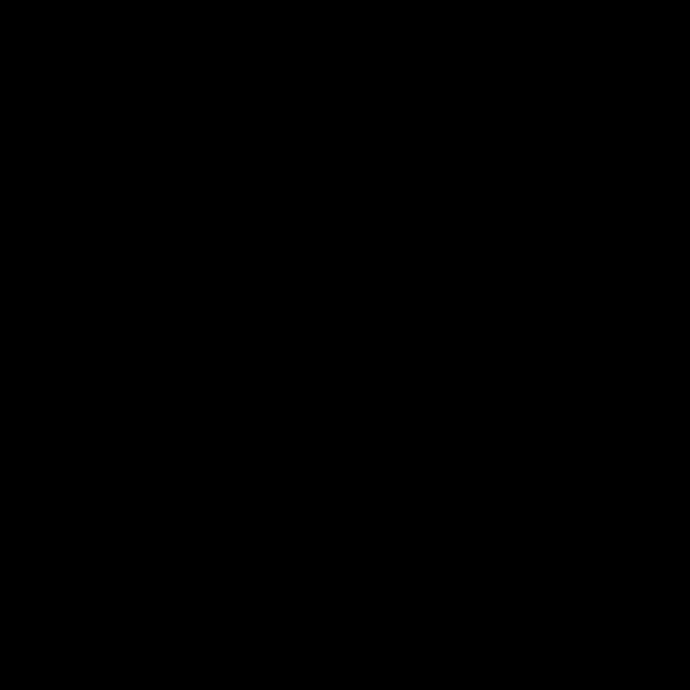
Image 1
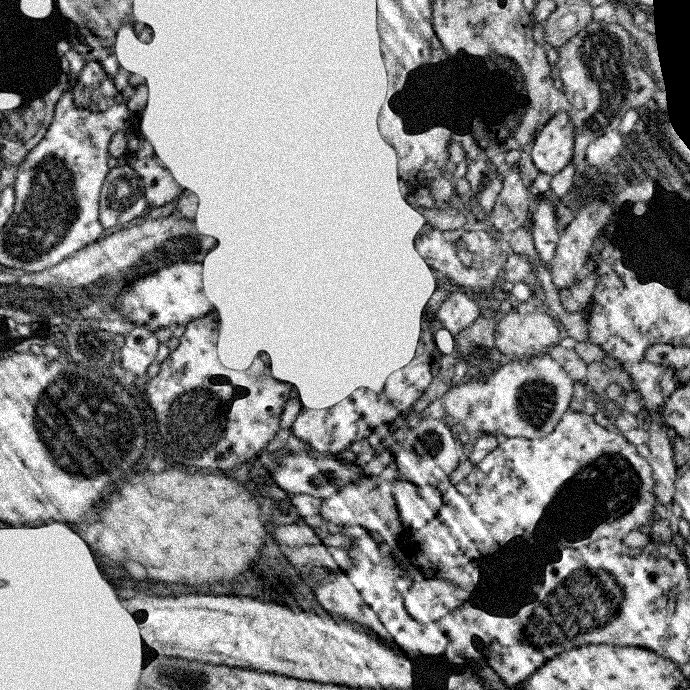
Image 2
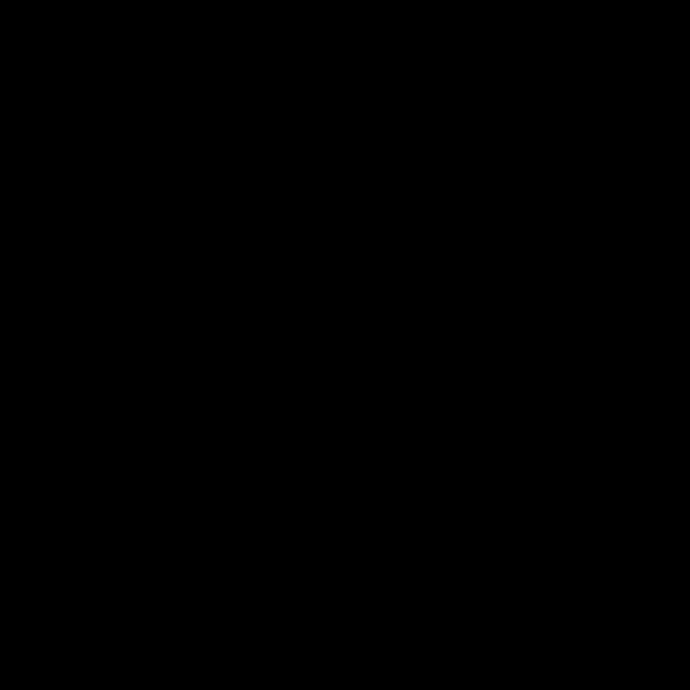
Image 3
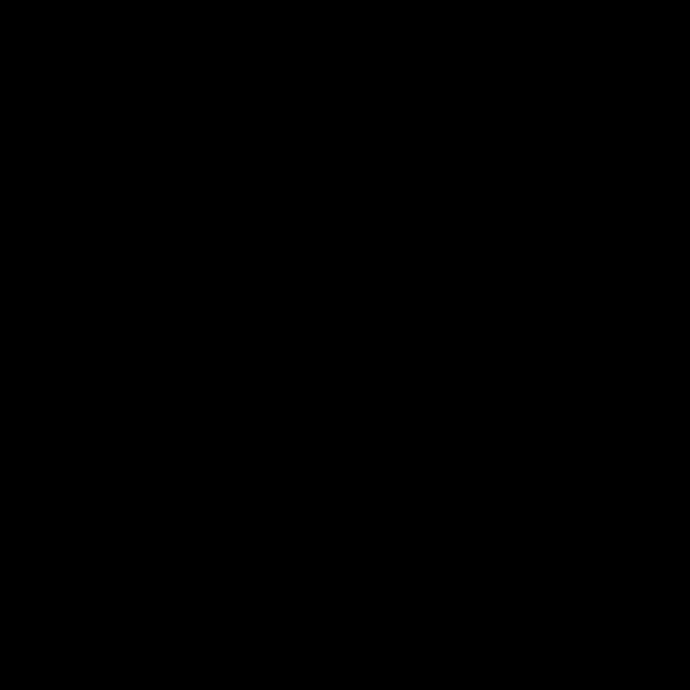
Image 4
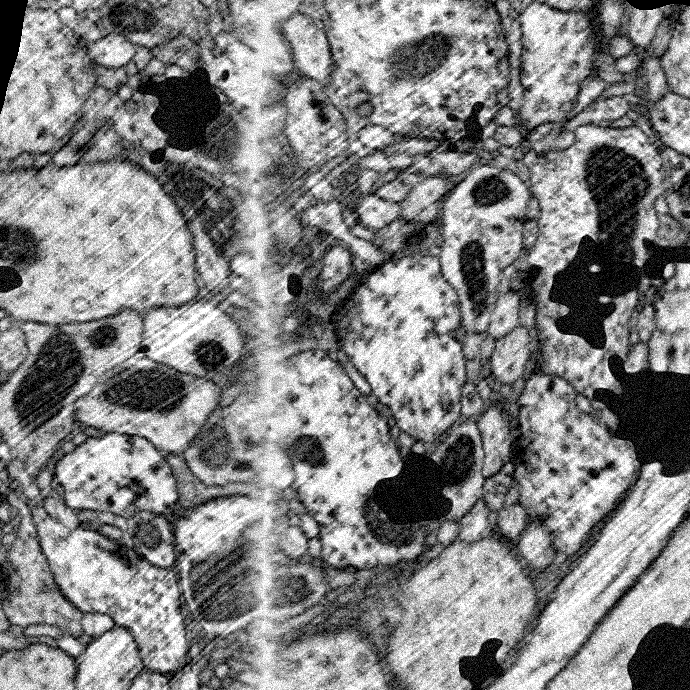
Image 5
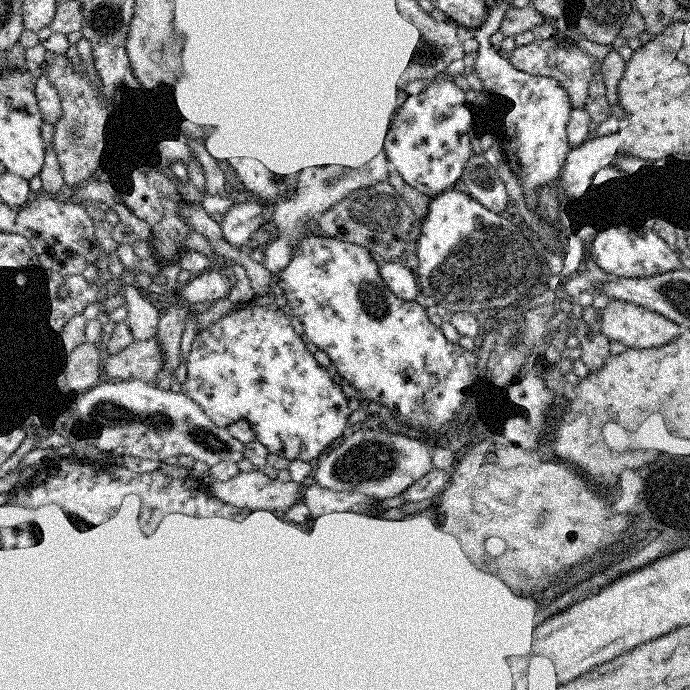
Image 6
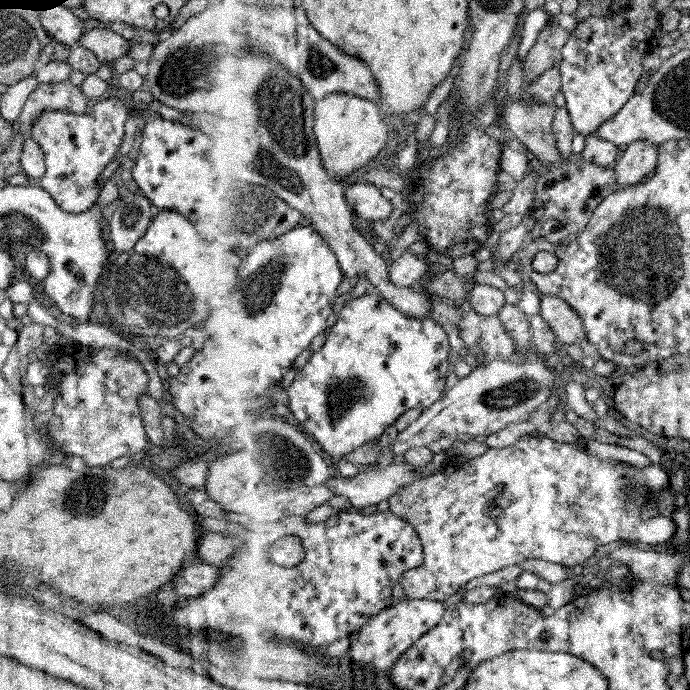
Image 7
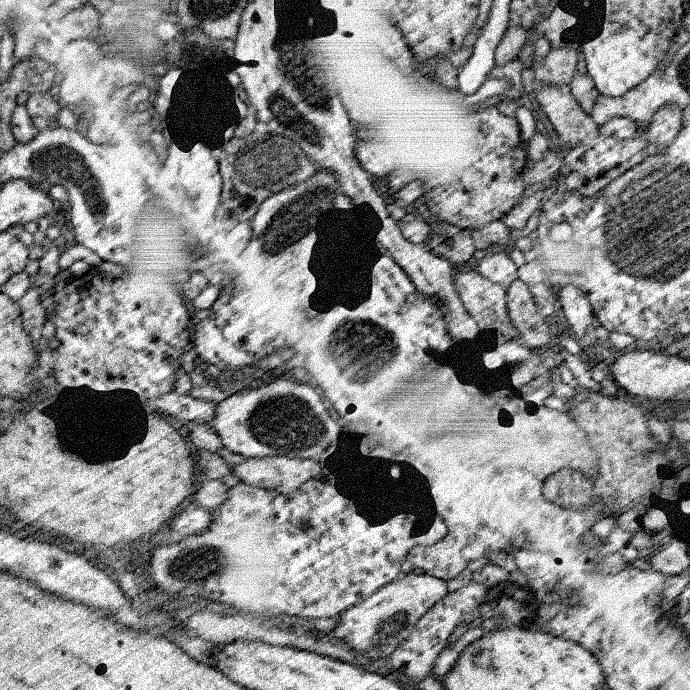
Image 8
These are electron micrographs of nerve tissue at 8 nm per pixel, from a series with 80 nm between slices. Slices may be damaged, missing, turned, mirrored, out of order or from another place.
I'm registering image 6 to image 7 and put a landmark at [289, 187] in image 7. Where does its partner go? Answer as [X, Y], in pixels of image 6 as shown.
[327, 189]

